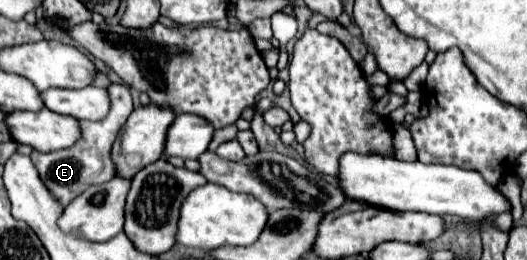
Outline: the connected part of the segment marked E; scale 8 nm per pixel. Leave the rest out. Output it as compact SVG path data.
M112 83L108 87L108 93L110 93L110 101L112 101L112 109L110 109L108 117L102 121L96 121L96 123L82 121L84 137L76 145L72 145L70 149L60 149L60 151L52 151L52 153L32 151L32 155L30 155L34 167L40 173L42 183L48 187L48 191L54 195L54 199L58 199L58 203L62 203L62 207L68 205L82 191L86 191L86 187L106 183L114 177L114 165L110 161L110 147L112 147L120 127L132 113L132 97L130 97L130 91L118 83Z

